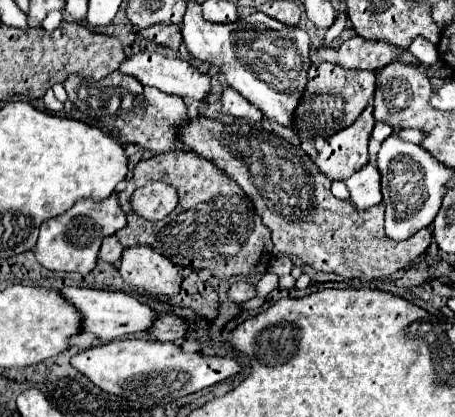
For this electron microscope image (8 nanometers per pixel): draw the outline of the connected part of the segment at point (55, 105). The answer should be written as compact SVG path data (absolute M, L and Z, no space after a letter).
M52 89L46 91L46 95L44 95L44 105L46 105L46 109L52 111L52 113L60 113L60 111L64 109L64 103L60 103L60 101L54 97L54 91L52 91Z

